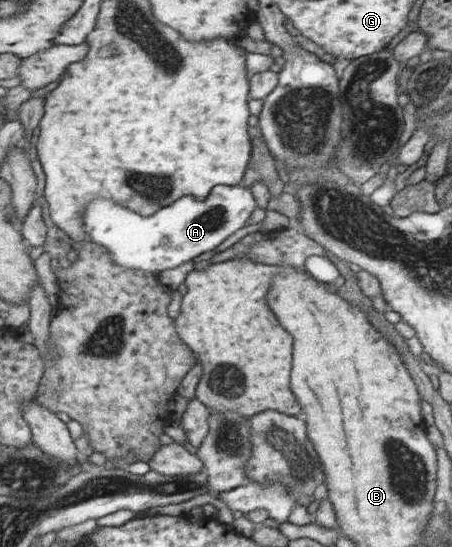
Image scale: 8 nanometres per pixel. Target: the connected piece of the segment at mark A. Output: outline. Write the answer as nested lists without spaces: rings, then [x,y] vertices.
[[[219,185],[205,199],[188,195],[174,204],[160,208],[151,216],[140,216],[114,204],[112,200],[96,197],[83,213],[83,228],[89,244],[99,245],[107,251],[109,260],[126,268],[162,272],[210,252],[230,235],[246,226],[256,208],[251,189],[238,185]]]

